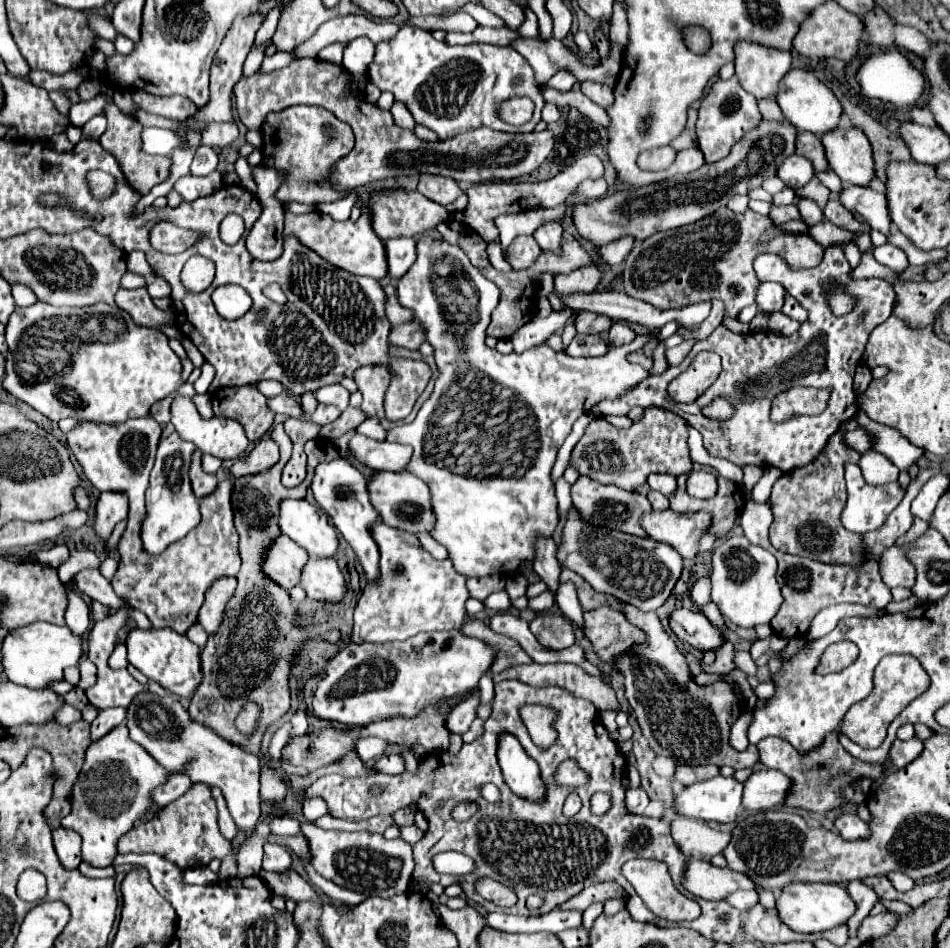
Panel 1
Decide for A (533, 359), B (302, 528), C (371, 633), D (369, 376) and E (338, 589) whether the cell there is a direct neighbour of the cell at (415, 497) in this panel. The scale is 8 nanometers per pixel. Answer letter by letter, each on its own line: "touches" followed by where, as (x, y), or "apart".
A: touches (428, 496)
B: apart
C: touches (397, 528)
D: apart
E: apart

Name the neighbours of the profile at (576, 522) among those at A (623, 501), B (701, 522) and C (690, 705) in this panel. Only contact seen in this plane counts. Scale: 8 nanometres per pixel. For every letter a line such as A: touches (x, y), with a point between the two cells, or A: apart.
A: touches (603, 526)
B: touches (665, 543)
C: touches (638, 607)

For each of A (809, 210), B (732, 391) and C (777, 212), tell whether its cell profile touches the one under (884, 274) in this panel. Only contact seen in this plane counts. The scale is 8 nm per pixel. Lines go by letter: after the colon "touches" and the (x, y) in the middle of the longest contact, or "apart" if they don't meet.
A: apart
B: touches (871, 277)
C: apart

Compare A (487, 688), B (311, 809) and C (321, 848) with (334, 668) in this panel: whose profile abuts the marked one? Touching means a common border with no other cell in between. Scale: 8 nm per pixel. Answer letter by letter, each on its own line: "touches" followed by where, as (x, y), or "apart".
A: touches (479, 679)
B: apart
C: apart

